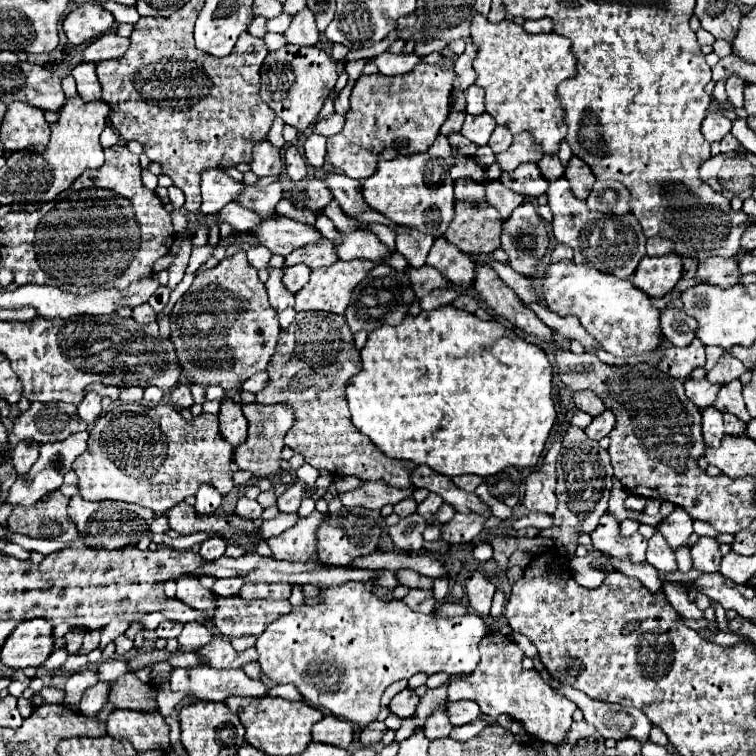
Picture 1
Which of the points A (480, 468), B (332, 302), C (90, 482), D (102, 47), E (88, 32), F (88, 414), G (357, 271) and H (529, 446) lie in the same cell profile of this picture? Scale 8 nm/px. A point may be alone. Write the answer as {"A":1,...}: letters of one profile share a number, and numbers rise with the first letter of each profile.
{"A":1,"B":2,"C":3,"D":4,"E":5,"F":6,"G":2,"H":1}

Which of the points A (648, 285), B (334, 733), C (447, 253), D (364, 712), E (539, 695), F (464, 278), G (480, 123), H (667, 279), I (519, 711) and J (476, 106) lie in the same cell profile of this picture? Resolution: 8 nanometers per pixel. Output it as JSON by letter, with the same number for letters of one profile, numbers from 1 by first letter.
{"A":1,"B":2,"C":3,"D":4,"E":5,"F":3,"G":6,"H":1,"I":5,"J":7}

